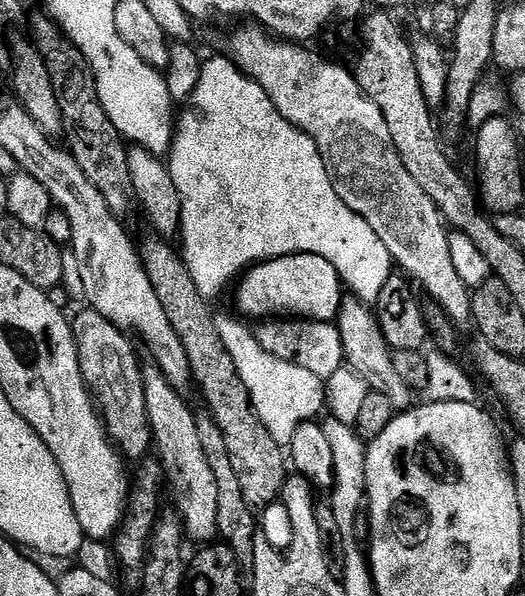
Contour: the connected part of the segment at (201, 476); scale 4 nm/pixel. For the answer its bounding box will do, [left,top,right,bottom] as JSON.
[143,364,218,544]

